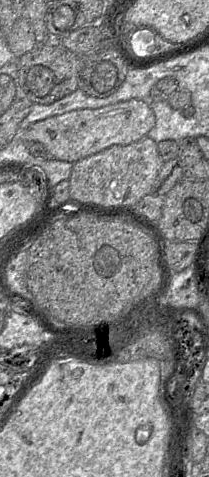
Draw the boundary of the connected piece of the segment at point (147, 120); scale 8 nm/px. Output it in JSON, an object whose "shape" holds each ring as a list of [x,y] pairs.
{"shape":[[[130,99],[97,109],[74,110],[32,124],[17,138],[40,143],[48,156],[76,163],[113,145],[129,145],[147,136],[155,125],[155,115],[148,99]]]}

